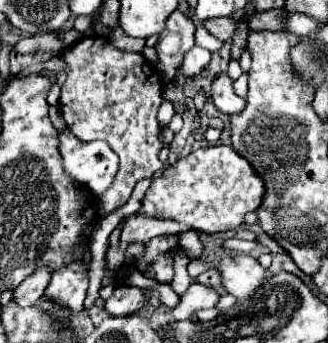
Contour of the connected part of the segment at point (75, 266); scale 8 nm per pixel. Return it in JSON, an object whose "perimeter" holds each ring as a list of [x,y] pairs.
{"perimeter":[[[76,261],[70,263],[70,267],[52,273],[44,297],[76,315],[82,311],[86,289],[88,289],[88,263]]]}

